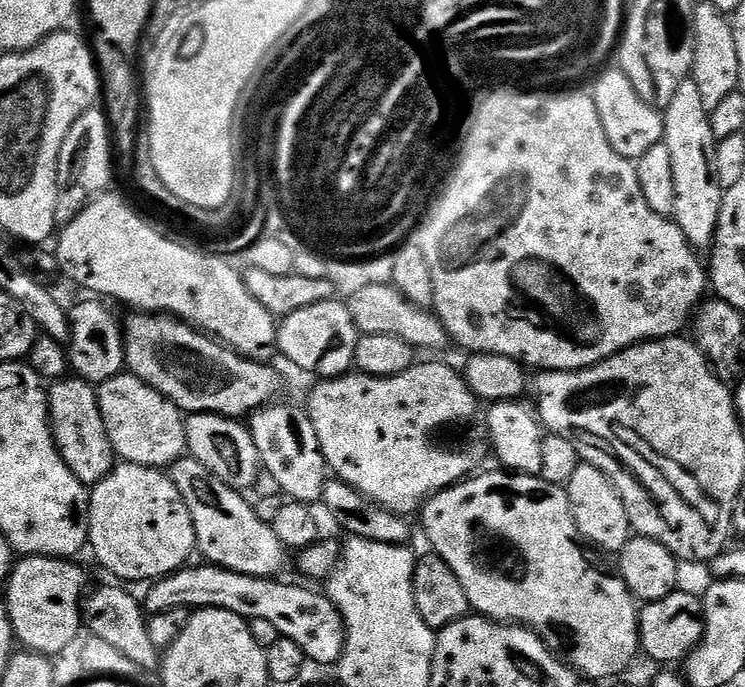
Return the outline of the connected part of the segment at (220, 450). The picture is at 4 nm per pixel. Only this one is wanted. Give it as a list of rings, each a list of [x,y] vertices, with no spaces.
[[[194,412],[184,421],[184,442],[187,455],[193,460],[202,462],[202,466],[206,466],[206,470],[210,470],[214,478],[226,482],[226,486],[231,488],[245,490],[244,488],[251,489],[255,485],[262,471],[262,465],[258,446],[254,446],[251,431],[240,424],[243,423],[231,416]]]

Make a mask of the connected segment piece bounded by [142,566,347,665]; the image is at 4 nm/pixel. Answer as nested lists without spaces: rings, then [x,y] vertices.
[[[185,566],[153,583],[148,597],[142,604],[149,613],[165,612],[171,608],[199,610],[221,608],[233,612],[251,622],[262,618],[272,623],[281,637],[302,646],[305,657],[316,664],[335,665],[347,646],[347,626],[343,615],[335,603],[323,591],[303,588],[300,584],[283,584],[280,578],[247,576],[241,572],[231,572],[228,568]]]

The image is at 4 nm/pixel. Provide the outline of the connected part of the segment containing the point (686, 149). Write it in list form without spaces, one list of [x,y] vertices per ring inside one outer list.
[[[690,78],[683,80],[674,90],[674,98],[662,112],[664,120],[663,144],[670,150],[670,162],[674,166],[674,190],[676,210],[674,219],[684,232],[693,249],[711,249],[720,221],[720,208],[724,204],[722,191],[714,175],[714,157],[718,147],[711,129],[710,113],[702,106],[702,94]]]

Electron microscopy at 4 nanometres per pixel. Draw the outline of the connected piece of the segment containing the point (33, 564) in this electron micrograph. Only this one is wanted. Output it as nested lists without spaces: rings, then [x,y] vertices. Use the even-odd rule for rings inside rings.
[[[34,556],[17,563],[8,581],[6,589],[6,603],[8,616],[12,619],[12,630],[17,641],[20,640],[25,649],[41,656],[56,658],[59,652],[64,652],[76,640],[80,628],[82,632],[82,616],[80,620],[80,604],[85,603],[86,596],[80,593],[80,567],[79,563],[68,558],[54,556]]]

